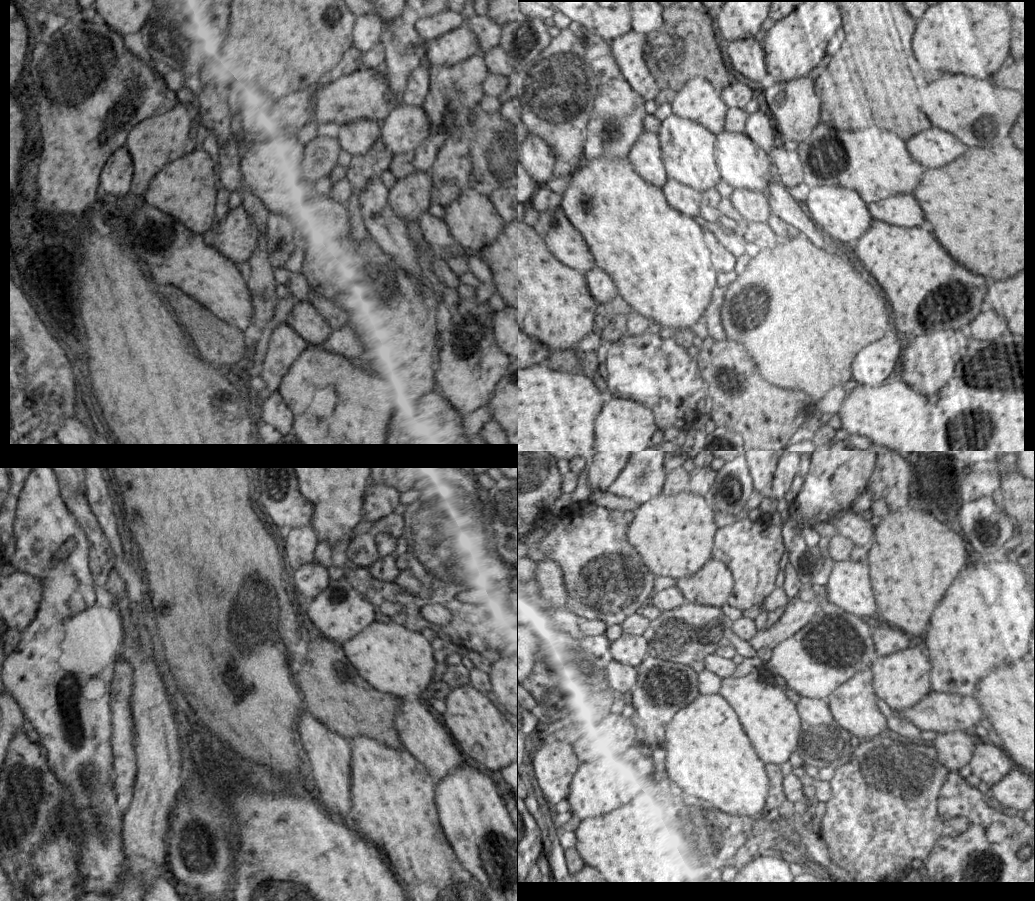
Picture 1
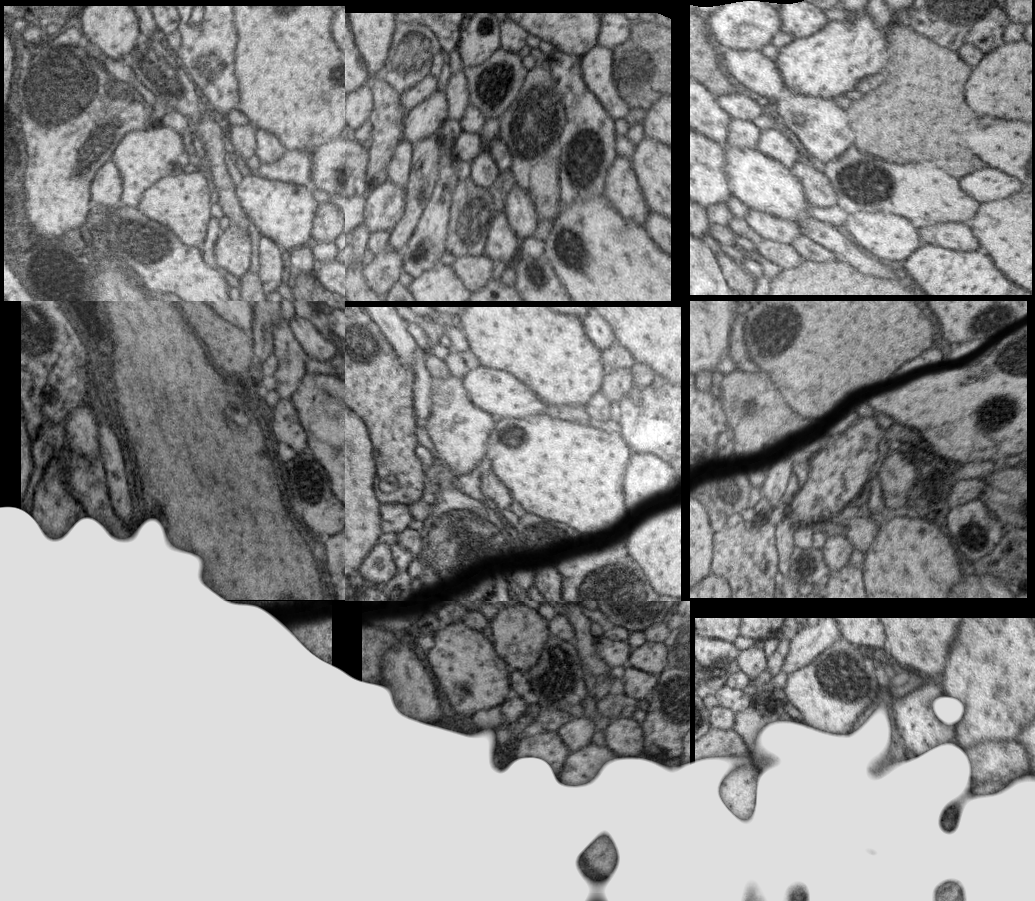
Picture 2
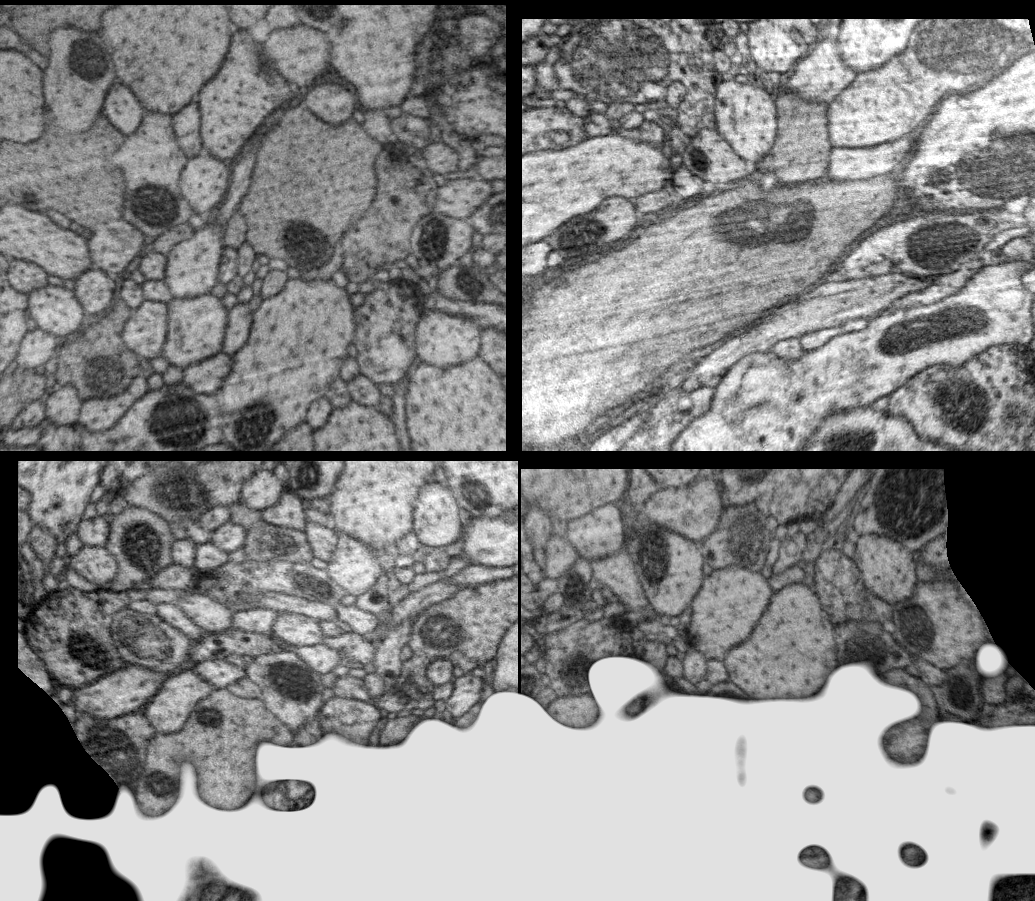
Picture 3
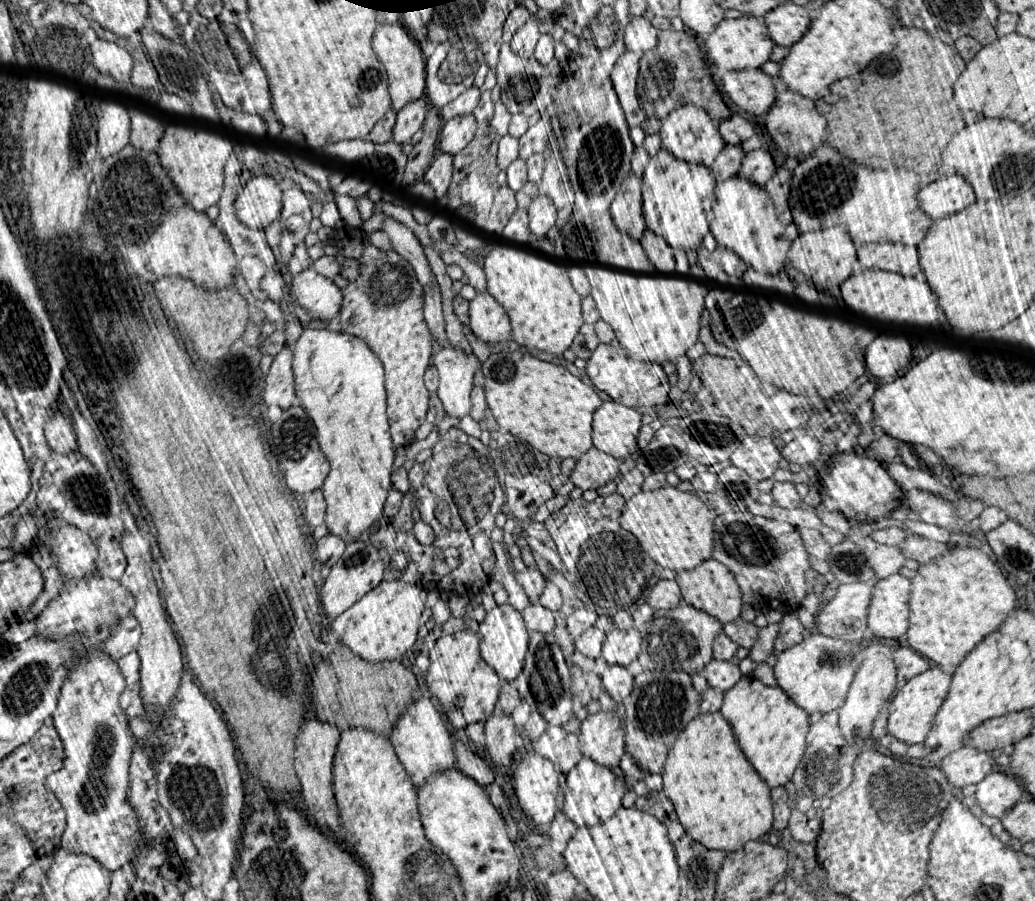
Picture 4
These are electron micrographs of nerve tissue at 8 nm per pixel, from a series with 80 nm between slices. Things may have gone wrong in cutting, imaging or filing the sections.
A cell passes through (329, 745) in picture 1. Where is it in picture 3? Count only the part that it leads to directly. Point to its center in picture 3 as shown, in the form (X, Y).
(848, 163)

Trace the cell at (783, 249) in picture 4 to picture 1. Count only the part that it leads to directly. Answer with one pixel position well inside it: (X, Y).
(742, 163)

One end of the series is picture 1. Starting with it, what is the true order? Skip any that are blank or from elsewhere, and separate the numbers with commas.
1, 2, 3, 4

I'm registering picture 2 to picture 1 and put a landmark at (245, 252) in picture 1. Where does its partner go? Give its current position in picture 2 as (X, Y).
(235, 269)

